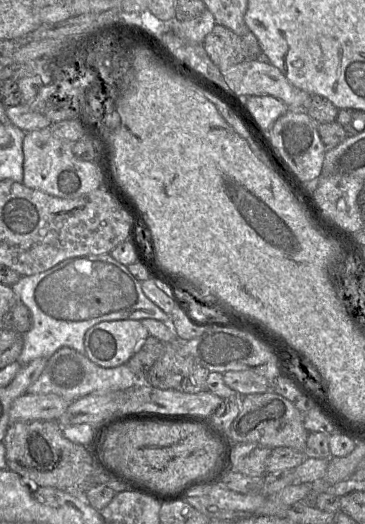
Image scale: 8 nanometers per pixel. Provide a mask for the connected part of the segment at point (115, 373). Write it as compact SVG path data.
M62 347L51 356L46 358L45 366L38 379L33 382L27 390L29 394L56 394L67 401L75 401L81 397L92 393L106 393L132 388L135 385L149 385L145 382L140 382L135 374L131 371L127 364L120 365L114 368L103 368L89 360L85 354L69 348Z

